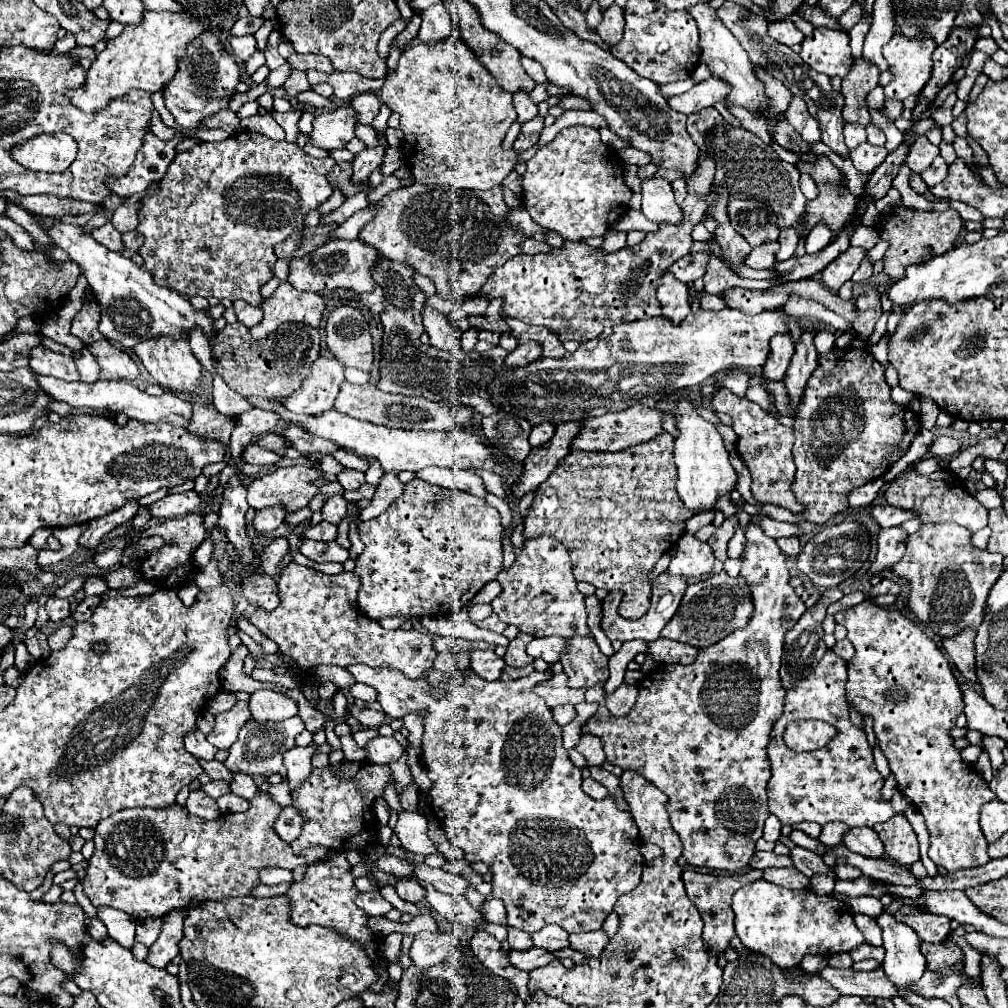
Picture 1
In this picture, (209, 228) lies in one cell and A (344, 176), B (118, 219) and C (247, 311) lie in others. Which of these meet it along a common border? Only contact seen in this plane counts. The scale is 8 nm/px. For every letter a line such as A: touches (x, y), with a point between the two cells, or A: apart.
A: touches (328, 175)
B: touches (137, 216)
C: touches (246, 302)

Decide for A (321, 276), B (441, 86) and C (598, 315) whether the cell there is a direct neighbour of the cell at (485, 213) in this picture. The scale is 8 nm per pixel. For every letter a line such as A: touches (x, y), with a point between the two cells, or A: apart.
A: touches (371, 245)
B: touches (458, 187)
C: touches (496, 267)

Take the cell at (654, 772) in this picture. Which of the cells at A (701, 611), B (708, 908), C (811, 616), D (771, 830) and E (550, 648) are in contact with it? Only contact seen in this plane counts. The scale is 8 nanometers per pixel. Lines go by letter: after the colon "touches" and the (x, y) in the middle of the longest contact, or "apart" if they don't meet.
A: touches (748, 621)
B: touches (740, 872)
C: touches (783, 650)
D: touches (763, 825)
E: apart

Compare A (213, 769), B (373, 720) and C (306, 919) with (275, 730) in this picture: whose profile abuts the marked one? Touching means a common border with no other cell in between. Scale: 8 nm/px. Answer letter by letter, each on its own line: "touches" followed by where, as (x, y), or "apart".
A: touches (227, 768)
B: apart
C: apart

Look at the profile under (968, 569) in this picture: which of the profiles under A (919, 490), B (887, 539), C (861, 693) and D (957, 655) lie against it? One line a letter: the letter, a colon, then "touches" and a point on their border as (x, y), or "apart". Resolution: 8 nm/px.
A: touches (950, 523)
B: touches (903, 554)
C: touches (921, 626)
D: touches (958, 634)

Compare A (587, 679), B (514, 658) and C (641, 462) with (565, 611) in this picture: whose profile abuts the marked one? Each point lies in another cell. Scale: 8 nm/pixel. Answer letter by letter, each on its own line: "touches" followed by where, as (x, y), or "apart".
A: touches (579, 635)
B: touches (528, 633)
C: touches (564, 546)

